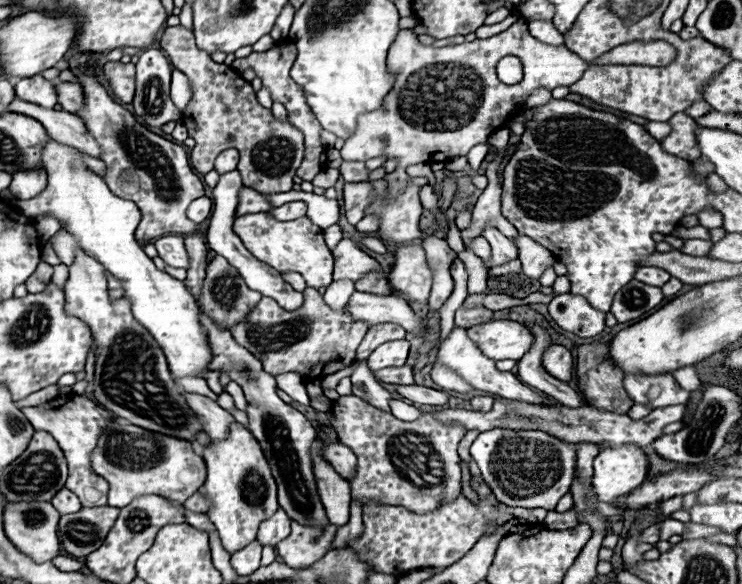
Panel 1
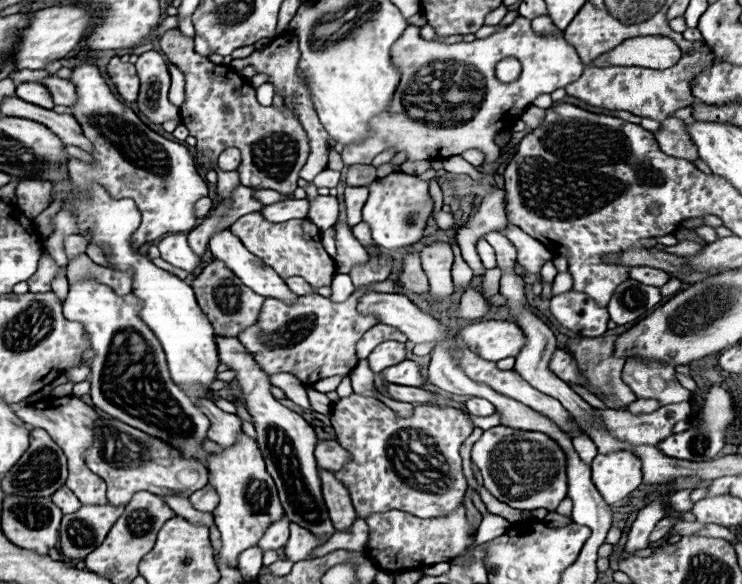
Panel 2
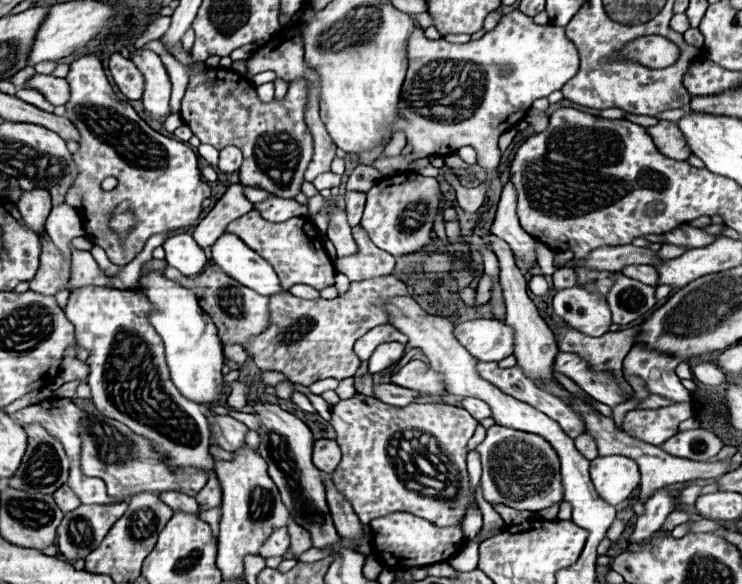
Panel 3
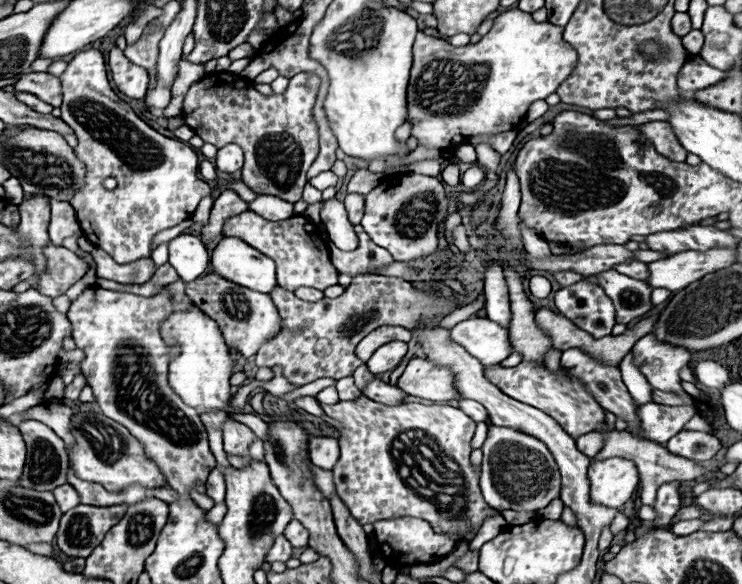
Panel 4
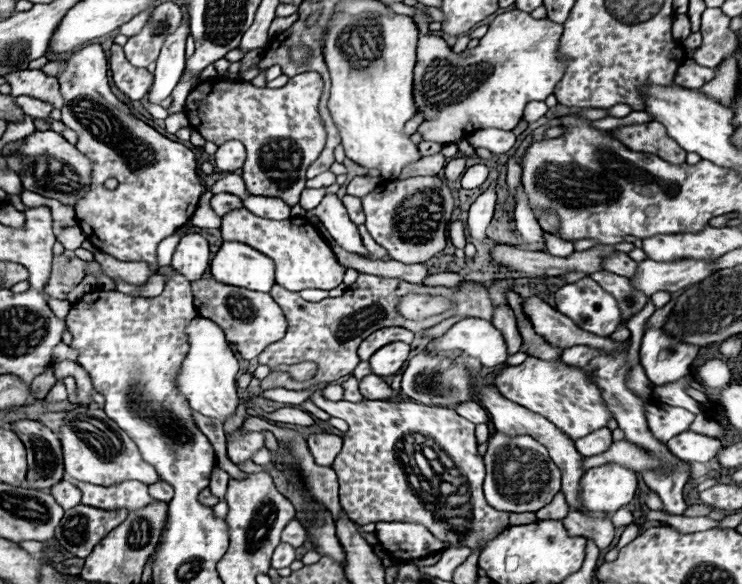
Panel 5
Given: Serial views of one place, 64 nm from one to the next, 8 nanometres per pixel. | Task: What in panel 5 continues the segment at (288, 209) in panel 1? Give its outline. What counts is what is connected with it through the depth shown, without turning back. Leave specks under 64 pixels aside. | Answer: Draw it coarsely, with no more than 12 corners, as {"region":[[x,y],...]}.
{"region":[[248,196],[244,208],[270,220],[290,218],[290,206],[278,198]]}

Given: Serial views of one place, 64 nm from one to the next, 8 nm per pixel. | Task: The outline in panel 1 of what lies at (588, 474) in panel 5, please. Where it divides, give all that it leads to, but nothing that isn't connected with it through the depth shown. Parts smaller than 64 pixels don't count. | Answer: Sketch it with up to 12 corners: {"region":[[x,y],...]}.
{"region":[[634,444],[594,458],[592,488],[614,502],[638,488],[648,464]]}

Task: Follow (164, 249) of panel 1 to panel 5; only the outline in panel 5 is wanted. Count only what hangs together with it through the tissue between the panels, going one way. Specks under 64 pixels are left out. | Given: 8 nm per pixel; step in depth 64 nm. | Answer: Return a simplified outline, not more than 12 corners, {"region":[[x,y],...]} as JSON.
{"region":[[186,234],[172,256],[172,268],[188,280],[210,266],[202,234]]}

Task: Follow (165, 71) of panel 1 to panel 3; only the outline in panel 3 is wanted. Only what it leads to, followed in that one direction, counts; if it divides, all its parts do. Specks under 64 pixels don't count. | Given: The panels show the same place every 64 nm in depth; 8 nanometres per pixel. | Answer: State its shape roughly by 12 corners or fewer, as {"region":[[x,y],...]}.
{"region":[[138,48],[130,58],[146,78],[144,110],[168,116],[170,80],[160,56]]}

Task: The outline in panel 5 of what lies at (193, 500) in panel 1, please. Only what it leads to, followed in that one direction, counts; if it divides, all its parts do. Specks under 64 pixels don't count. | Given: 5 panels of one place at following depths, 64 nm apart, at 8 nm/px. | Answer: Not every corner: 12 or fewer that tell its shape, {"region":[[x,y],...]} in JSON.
{"region":[[214,468],[210,478],[210,490],[224,500],[228,486],[228,472]]}

